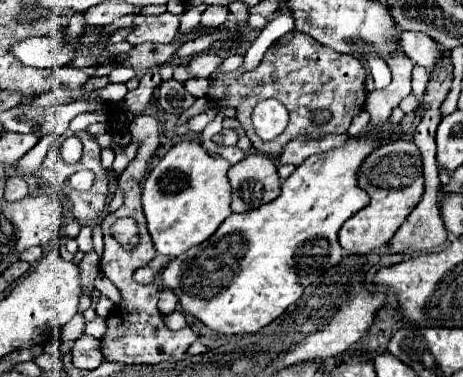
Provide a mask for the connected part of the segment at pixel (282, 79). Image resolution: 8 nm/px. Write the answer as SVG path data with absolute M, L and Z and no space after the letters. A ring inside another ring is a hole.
M288 32L280 38L280 42L276 46L272 46L264 60L260 62L260 66L248 74L224 74L218 76L216 80L210 80L210 98L214 102L220 102L222 96L228 92L230 94L230 104L232 108L236 108L238 112L238 120L244 126L248 138L252 140L252 146L256 150L260 150L262 154L268 154L272 158L280 156L282 148L296 136L310 136L310 138L322 138L328 134L346 134L350 120L364 110L366 104L366 70L360 64L360 60L356 60L354 56L344 56L332 48L322 46L320 42L316 42L312 36L300 34L300 32ZM264 98L276 98L280 102L286 104L292 120L288 122L288 128L284 130L284 136L278 136L272 142L264 142L256 136L254 128L252 128L252 120L250 114L254 110L254 106L264 100ZM312 110L330 110L332 112L332 120L324 126L314 126L312 124Z

